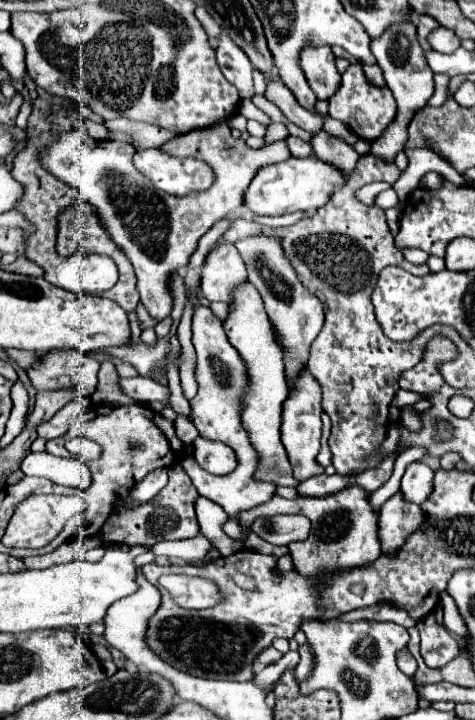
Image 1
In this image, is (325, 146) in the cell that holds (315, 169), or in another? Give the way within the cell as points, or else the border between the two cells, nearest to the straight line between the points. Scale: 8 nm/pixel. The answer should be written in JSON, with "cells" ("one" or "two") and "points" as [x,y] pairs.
{"cells":"two","points":[[313,153],[323,162],[328,162],[340,168],[348,177]]}

